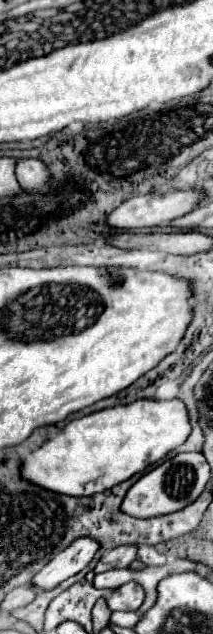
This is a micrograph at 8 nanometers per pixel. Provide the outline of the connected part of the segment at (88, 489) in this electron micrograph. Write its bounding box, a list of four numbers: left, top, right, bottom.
[21,399,191,497]

